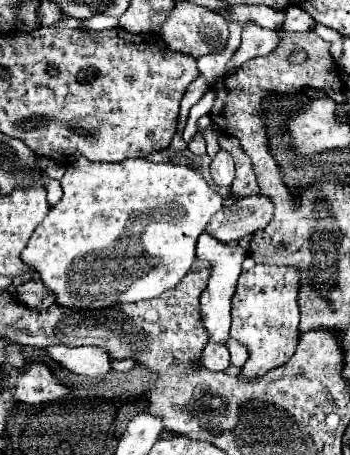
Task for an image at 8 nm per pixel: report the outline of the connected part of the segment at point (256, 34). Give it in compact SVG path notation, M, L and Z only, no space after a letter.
M247 21L243 25L243 39L239 49L235 51L235 55L231 57L231 61L225 67L225 73L235 73L235 69L239 69L239 65L243 65L245 61L259 57L259 55L267 55L275 49L275 45L279 43L279 33L271 31L271 29L263 29L253 21Z

